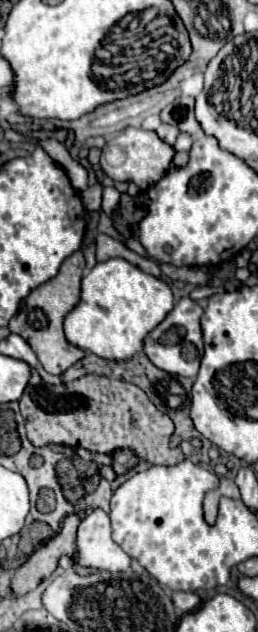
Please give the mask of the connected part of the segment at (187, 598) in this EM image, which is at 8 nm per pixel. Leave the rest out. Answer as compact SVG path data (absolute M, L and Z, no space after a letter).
M176 590L172 592L172 602L174 602L174 608L176 608L176 614L182 616L190 610L194 610L196 606L200 606L200 596L194 594L194 592L182 592L182 590Z

